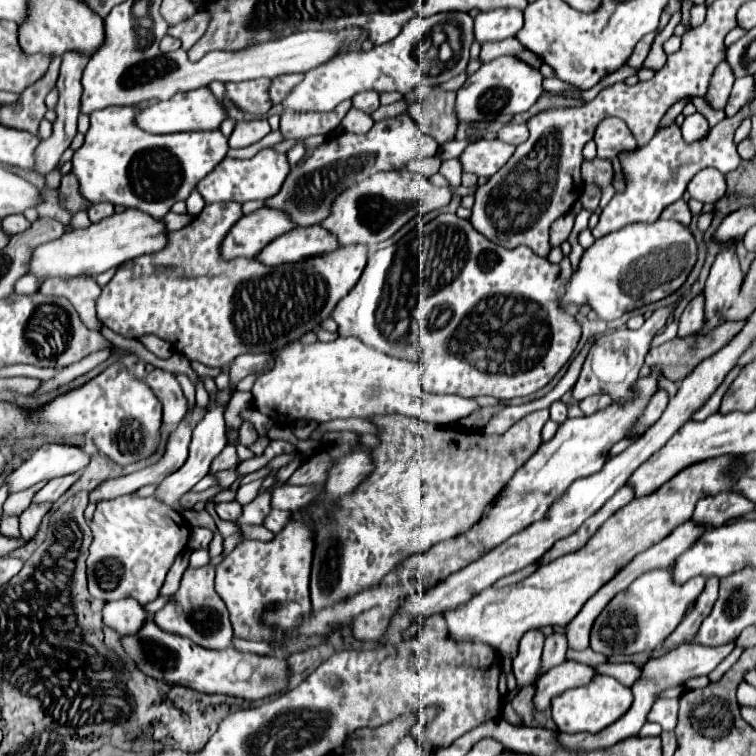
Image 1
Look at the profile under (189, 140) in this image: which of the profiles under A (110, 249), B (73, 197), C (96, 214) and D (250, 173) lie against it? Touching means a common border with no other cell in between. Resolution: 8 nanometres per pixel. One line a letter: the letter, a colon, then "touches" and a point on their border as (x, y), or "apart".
A: touches (144, 212)
B: touches (79, 188)
C: touches (105, 201)
D: touches (208, 172)

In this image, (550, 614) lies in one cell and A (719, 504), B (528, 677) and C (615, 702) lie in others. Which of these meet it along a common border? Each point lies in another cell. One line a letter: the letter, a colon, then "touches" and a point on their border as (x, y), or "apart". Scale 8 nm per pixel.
A: touches (705, 497)
B: touches (521, 637)
C: apart

